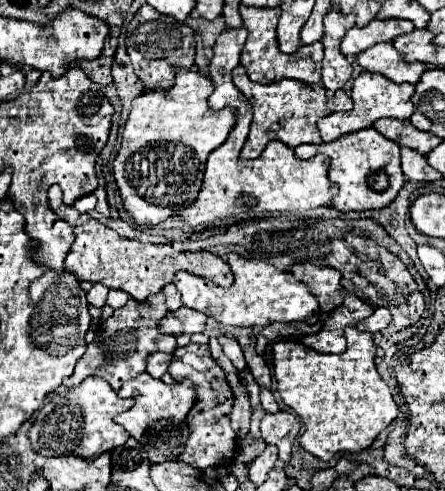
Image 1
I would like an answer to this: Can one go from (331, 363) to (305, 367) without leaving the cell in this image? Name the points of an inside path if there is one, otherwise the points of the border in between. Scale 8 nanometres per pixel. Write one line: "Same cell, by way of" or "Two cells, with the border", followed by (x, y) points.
Same cell, by way of (316, 359)

